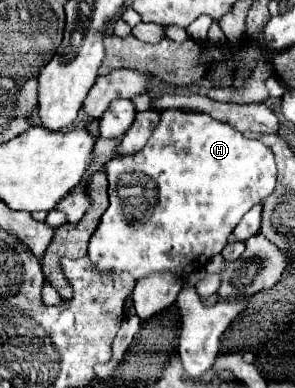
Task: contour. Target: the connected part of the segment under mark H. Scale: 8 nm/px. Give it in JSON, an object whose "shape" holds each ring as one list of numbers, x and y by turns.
{"shape":[[183,110,161,112,159,126,153,130,147,146,129,158,109,160,105,172,109,178,109,208,89,240,87,258,99,272,129,272,135,280,163,272,185,278,203,268,225,248,243,214,251,206,261,204,275,190,277,182,273,154,263,142,249,140,229,124,217,122,203,112]]}

